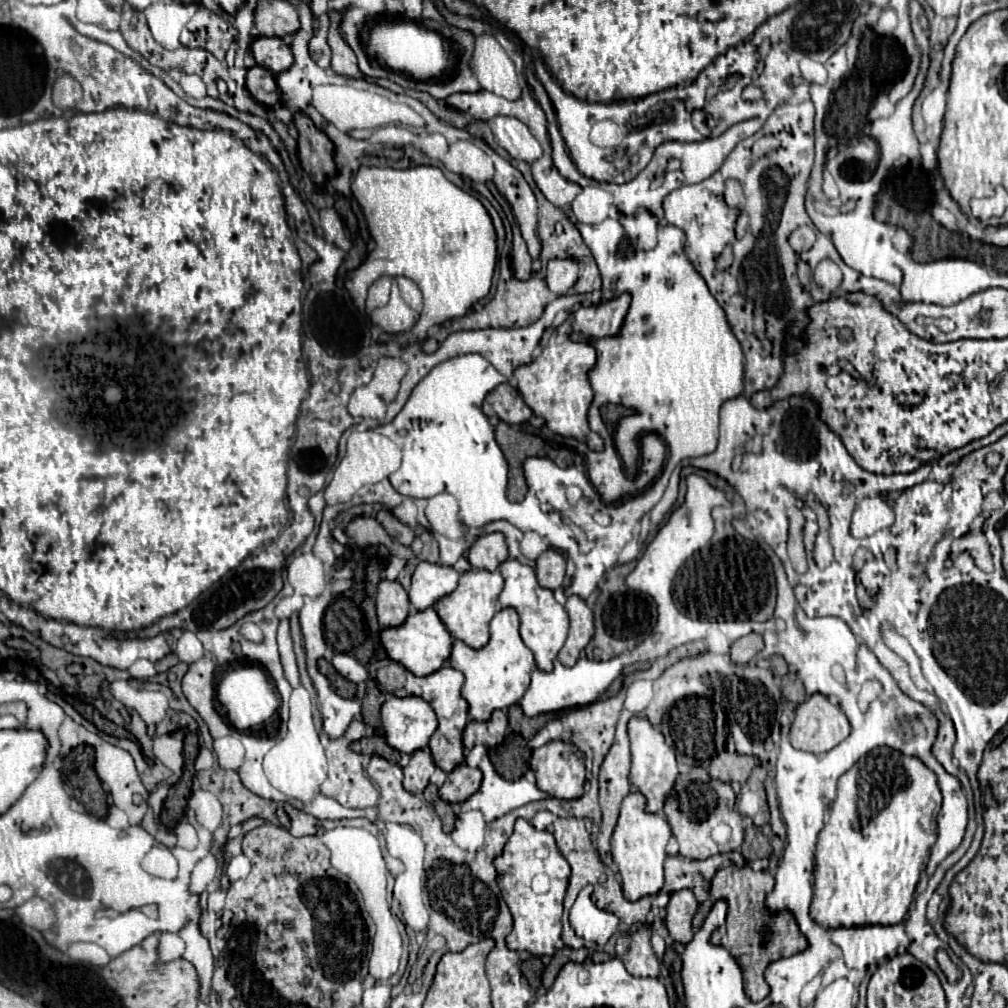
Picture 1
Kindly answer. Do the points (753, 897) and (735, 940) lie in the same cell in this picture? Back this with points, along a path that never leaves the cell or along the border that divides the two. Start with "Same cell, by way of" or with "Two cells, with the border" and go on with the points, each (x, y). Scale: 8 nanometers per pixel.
Same cell, by way of (752, 910)

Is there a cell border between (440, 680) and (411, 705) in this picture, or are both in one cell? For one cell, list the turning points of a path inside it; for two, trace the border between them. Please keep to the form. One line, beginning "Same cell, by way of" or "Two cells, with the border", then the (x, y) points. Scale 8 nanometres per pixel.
Two cells, with the border (394, 695), (399, 698), (421, 696), (434, 709), (438, 727), (434, 734), (432, 734), (428, 747)

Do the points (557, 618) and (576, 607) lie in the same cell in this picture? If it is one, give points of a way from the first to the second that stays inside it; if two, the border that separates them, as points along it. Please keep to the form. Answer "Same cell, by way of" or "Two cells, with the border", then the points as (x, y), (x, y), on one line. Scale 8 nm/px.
Two cells, with the border (557, 659), (558, 652), (560, 652), (562, 646), (564, 646), (564, 644), (566, 643), (567, 635), (569, 632), (569, 616), (564, 606)

